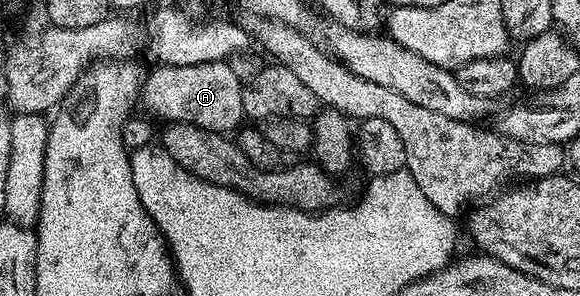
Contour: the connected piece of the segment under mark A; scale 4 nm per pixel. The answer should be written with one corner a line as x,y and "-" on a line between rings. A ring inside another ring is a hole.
227,61
203,62
202,64
190,64
189,66
166,66
157,65
156,71
145,77
142,87
142,102
145,102
158,117
164,118
165,123
188,122
192,126
201,126
207,130
232,132
245,121
244,109
242,108
242,96
244,95
245,83
231,70

